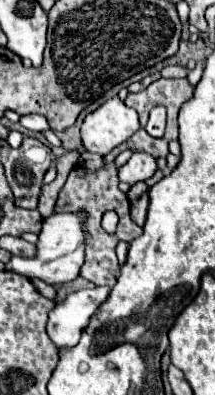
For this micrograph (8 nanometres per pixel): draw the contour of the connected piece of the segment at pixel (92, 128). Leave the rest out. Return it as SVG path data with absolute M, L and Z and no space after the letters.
M112 97L86 115L82 123L82 143L88 151L106 155L120 143L128 141L138 127L138 113L120 97Z

